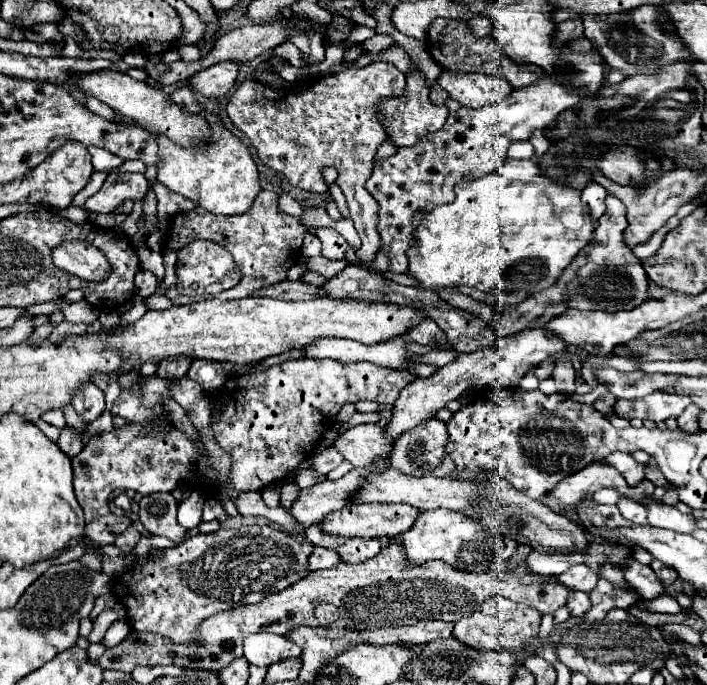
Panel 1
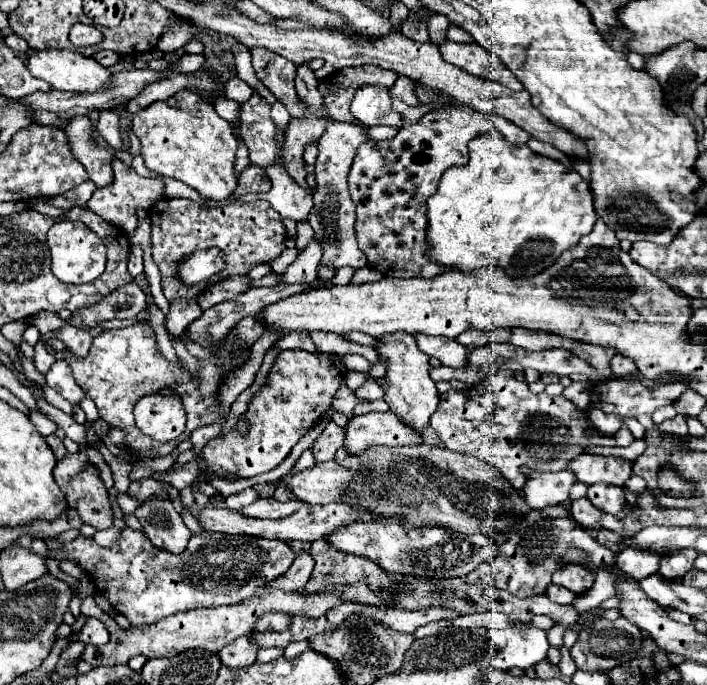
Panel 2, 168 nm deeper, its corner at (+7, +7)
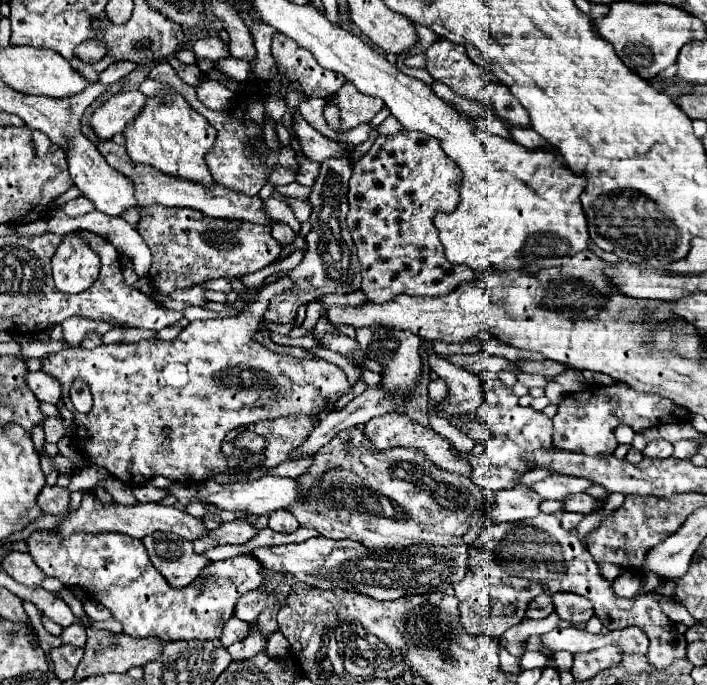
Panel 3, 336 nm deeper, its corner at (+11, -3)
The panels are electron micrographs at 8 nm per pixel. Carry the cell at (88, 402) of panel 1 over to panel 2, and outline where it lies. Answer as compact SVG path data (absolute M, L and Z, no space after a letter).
M56 360L52 364L52 368L44 374L44 378L46 378L46 386L50 386L58 394L62 394L70 404L78 404L84 398L84 392L72 378L72 372L70 372L70 366L66 360Z

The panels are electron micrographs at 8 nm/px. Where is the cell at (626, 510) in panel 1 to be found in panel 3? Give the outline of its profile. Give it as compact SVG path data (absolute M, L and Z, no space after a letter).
M580 494L580 496L570 496L568 500L564 500L564 510L572 510L572 512L580 512L580 514L592 514L592 510L598 510L602 504L600 500L596 500L590 494Z

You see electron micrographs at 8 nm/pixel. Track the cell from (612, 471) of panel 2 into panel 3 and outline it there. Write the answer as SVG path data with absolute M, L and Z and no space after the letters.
M552 474L546 480L532 484L532 488L536 488L536 492L540 492L540 496L544 496L544 500L566 500L568 496L586 492L592 486L594 484L586 478L566 476L566 474Z

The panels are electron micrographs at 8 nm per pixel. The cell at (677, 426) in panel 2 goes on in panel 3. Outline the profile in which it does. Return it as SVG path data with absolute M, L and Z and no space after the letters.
M652 440L652 442L648 442L648 446L644 448L644 456L658 456L658 458L668 458L668 456L672 456L672 452L674 452L674 446L670 444L670 442L666 442L666 440Z

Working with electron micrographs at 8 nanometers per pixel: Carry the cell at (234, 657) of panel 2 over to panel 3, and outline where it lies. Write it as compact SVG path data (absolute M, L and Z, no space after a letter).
M252 632L252 636L244 638L242 642L236 642L232 646L228 646L226 650L230 652L232 660L250 660L254 658L258 652L262 652L266 648L266 638L260 632Z

